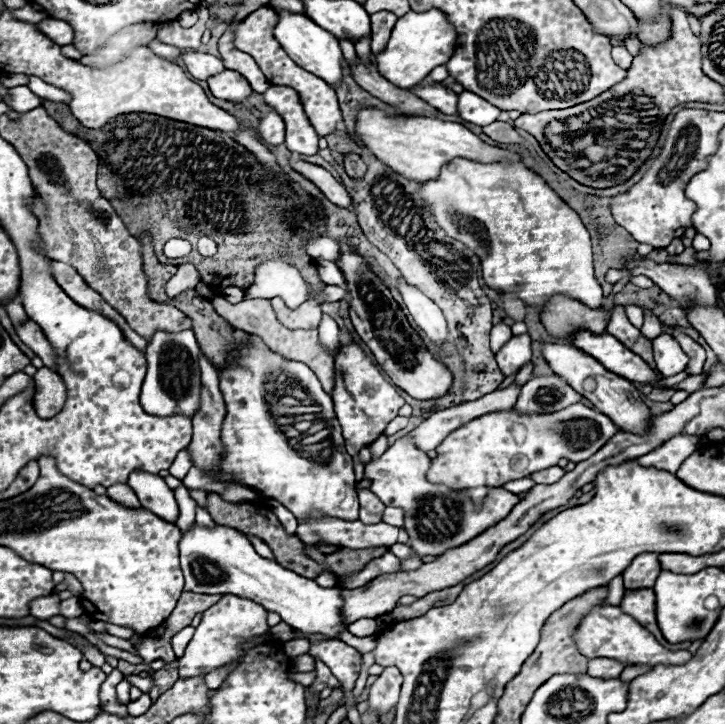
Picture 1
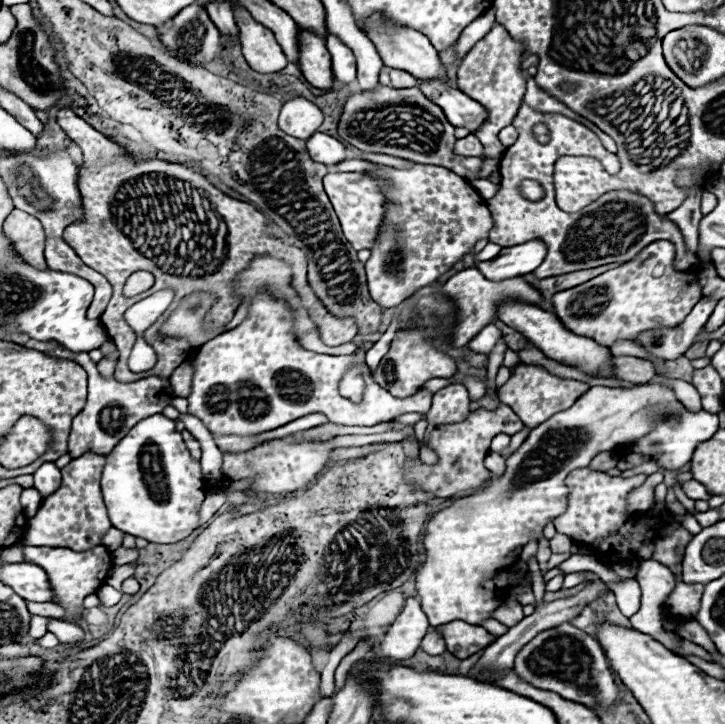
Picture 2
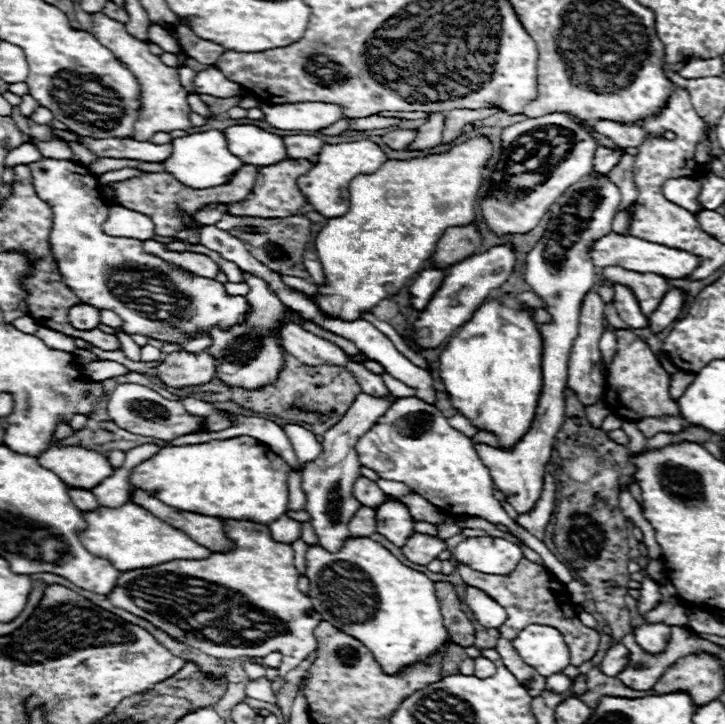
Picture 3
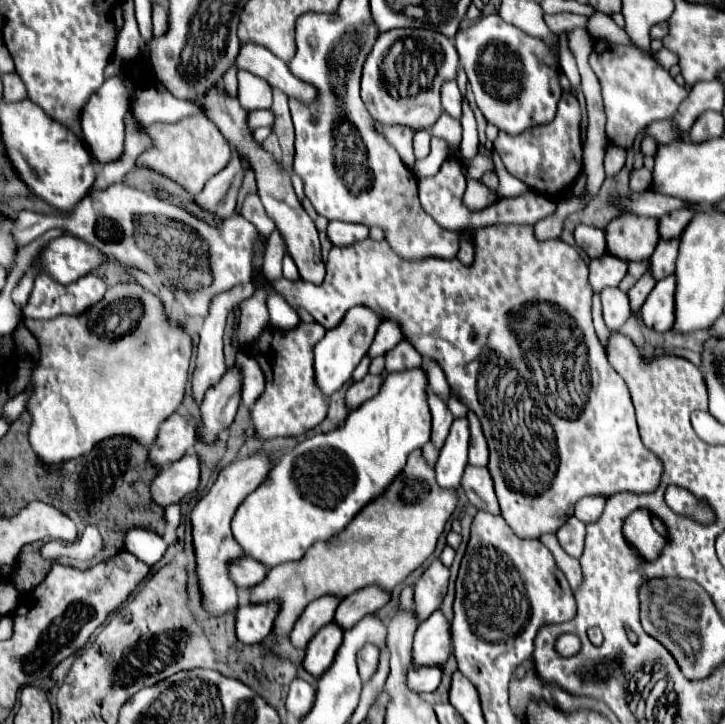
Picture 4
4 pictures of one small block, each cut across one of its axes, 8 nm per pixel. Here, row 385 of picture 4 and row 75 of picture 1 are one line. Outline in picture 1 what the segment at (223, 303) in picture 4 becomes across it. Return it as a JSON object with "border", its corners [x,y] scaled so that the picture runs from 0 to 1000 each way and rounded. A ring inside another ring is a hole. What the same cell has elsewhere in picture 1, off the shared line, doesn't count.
{"border":[[[259,72],[251,75],[257,97],[270,108],[270,110],[287,110],[287,105],[298,105],[309,97],[306,83],[301,83],[292,75],[279,75],[279,72]]]}

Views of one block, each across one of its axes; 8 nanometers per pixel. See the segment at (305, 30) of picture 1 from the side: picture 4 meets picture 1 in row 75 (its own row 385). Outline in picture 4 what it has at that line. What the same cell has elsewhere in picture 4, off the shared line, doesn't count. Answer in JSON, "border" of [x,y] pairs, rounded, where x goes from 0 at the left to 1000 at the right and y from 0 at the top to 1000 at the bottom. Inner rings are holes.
{"border":[[[488,423],[480,428],[474,442],[463,453],[452,456],[450,464],[436,475],[436,481],[433,481],[433,530],[450,550],[455,544],[461,544],[463,539],[469,539],[469,533],[477,525],[483,525],[491,503],[505,492],[505,483],[513,475],[524,445],[527,445],[527,439],[519,436],[510,425]]]}

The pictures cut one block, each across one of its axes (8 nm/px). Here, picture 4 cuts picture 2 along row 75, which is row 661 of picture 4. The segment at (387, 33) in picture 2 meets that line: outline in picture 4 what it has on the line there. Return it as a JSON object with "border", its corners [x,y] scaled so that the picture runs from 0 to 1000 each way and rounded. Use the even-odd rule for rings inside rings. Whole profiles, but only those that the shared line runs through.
{"border":[[[604,843],[585,859],[579,859],[579,867],[571,878],[571,895],[568,895],[568,920],[610,920],[623,901],[623,884],[621,884],[621,865],[612,854],[612,848]]]}

